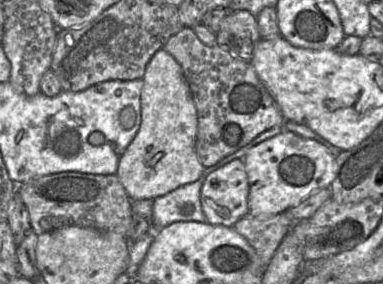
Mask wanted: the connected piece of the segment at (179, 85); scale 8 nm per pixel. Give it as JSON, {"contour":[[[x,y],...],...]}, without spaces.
{"contour":[[[164,49],[158,50],[150,59],[143,76],[141,90],[141,125],[118,161],[116,175],[131,201],[155,199],[182,185],[201,177],[205,167],[196,153],[197,111],[182,67]]]}

